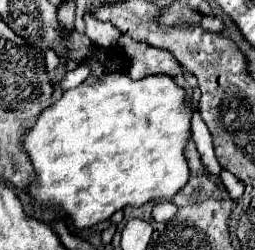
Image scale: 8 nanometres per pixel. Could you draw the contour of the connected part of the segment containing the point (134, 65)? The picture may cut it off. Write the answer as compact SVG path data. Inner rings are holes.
M122 35L118 39L118 47L130 59L130 71L128 71L128 75L132 79L142 79L144 75L160 75L160 73L172 75L178 81L178 85L186 87L186 93L190 97L192 89L184 81L182 67L180 67L180 63L174 59L174 55L170 51L156 49L156 47L146 45L146 43L136 43L136 41L128 39L126 35Z

